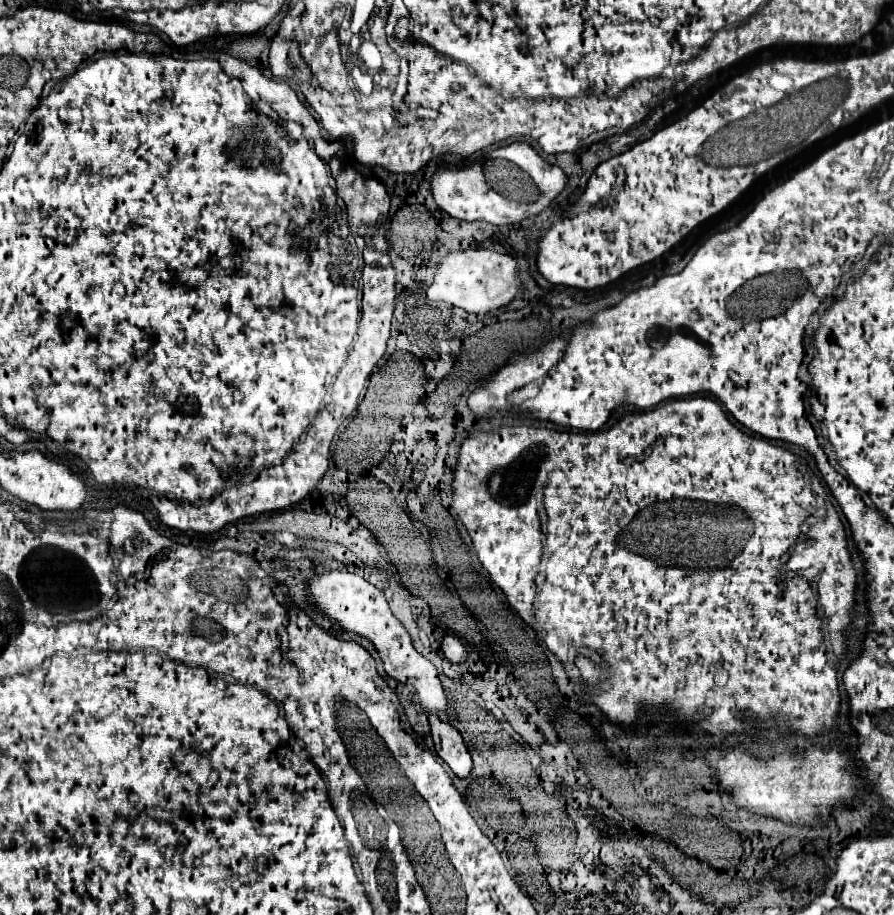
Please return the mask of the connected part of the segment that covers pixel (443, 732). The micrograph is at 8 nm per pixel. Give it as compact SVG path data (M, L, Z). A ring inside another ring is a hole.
M430 714L430 730L432 730L432 740L436 754L452 768L452 772L460 778L466 778L472 770L472 758L468 754L468 748L460 736L460 732L448 724L442 722L438 716Z

